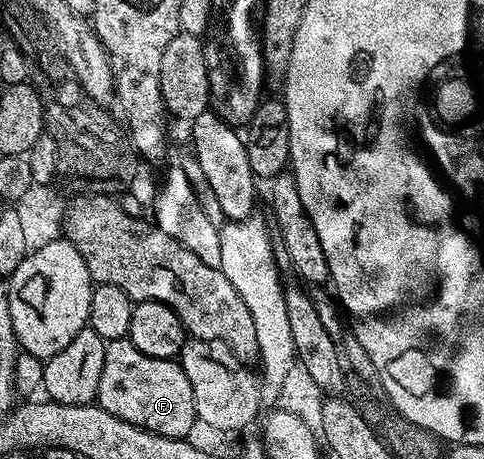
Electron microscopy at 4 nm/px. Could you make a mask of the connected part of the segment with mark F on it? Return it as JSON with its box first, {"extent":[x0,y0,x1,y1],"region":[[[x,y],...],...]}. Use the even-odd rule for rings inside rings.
{"extent":[96,337,196,439],"region":[[[129,337],[107,342],[104,352],[104,372],[100,372],[100,388],[96,402],[108,412],[112,412],[112,416],[116,416],[128,424],[136,424],[141,430],[147,430],[160,436],[185,439],[189,435],[186,433],[196,426],[192,384],[188,380],[188,376],[184,376],[181,365],[168,358],[144,356],[144,352],[140,352],[140,348],[136,348],[130,343]]]}

